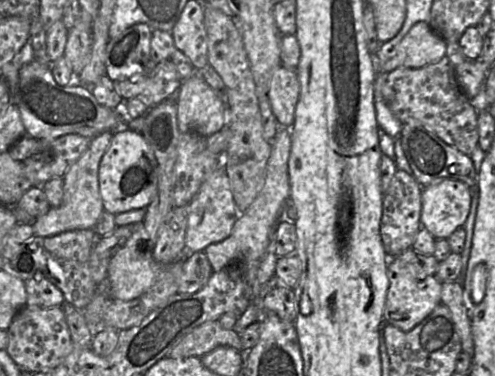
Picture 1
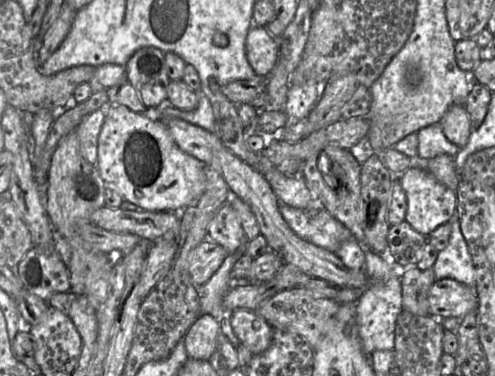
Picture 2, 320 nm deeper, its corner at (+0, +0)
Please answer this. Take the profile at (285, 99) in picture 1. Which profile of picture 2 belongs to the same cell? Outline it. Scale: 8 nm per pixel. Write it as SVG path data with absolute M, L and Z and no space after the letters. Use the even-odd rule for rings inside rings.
M253 25L246 37L246 57L257 76L266 77L279 59L279 40L266 29Z

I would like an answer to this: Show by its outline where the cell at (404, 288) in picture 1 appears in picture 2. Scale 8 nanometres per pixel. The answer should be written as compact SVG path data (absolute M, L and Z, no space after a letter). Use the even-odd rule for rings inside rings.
M436 279L428 292L429 312L433 318L453 317L462 319L476 311L478 298L473 286L454 279Z

